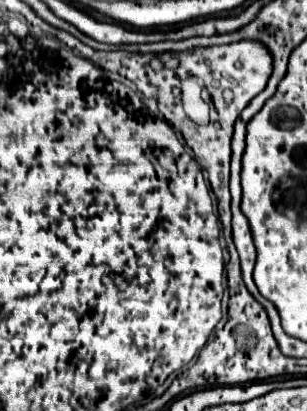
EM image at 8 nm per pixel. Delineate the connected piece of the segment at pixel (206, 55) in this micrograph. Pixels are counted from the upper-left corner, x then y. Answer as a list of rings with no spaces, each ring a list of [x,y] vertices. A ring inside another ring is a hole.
[[[243,39],[229,45],[211,45],[211,47],[197,47],[197,49],[185,51],[181,53],[181,67],[187,69],[189,75],[195,75],[195,79],[211,91],[213,105],[219,115],[219,131],[225,131],[223,135],[215,131],[211,139],[203,139],[203,151],[207,151],[207,143],[215,147],[219,139],[227,139],[227,135],[233,135],[233,125],[241,115],[241,111],[251,103],[255,95],[259,95],[265,89],[273,73],[273,55],[263,41]],[[219,91],[223,91],[221,97],[219,97]]]

